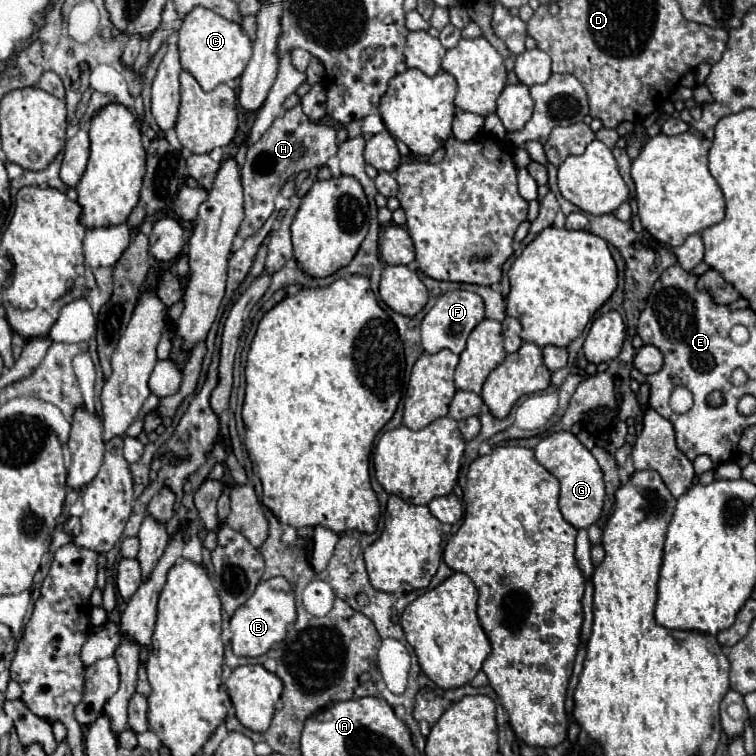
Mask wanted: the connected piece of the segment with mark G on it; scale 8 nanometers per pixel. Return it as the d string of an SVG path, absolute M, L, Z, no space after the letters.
M557 432L551 436L545 436L537 446L535 446L535 458L537 462L547 468L561 484L561 496L559 496L559 508L563 518L577 530L589 528L591 524L597 522L603 500L605 500L605 486L603 486L603 476L597 460L593 454L575 438L571 432Z

